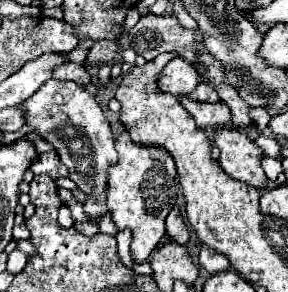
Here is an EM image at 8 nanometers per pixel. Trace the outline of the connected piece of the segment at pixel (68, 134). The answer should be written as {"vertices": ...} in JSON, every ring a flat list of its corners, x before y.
{"vertices":[[49,79,37,93,33,93,25,103,17,105,23,111,25,125,29,125,37,135,47,139,61,155,63,165,69,167,69,177,77,183,81,191,89,195,85,203,85,213,97,219,107,211,107,167,117,161,117,151,113,147,113,133,105,119,105,113,97,105,95,97,73,81]]}

